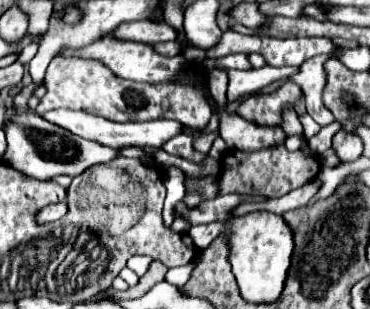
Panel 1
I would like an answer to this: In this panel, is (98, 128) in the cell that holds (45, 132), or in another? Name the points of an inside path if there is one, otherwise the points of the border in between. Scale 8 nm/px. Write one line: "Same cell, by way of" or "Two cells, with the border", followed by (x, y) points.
Two cells, with the border (40, 115), (43, 119), (70, 131), (73, 135), (98, 141), (103, 143), (103, 145), (113, 146), (113, 149), (118, 150)

